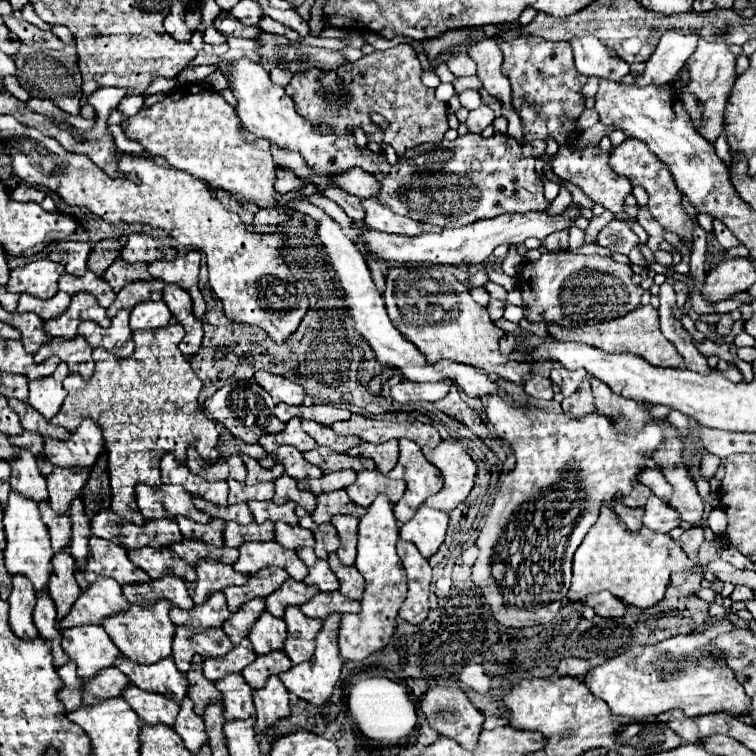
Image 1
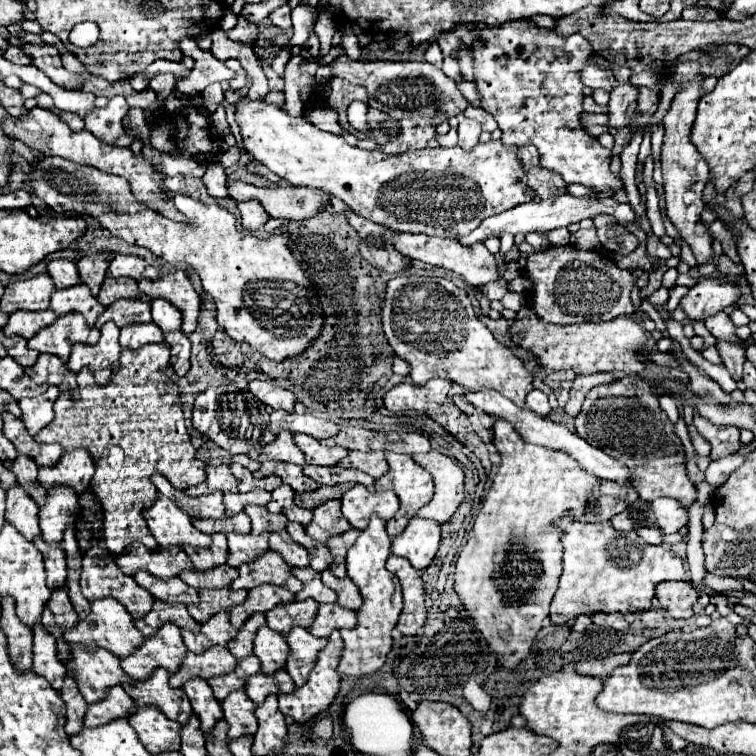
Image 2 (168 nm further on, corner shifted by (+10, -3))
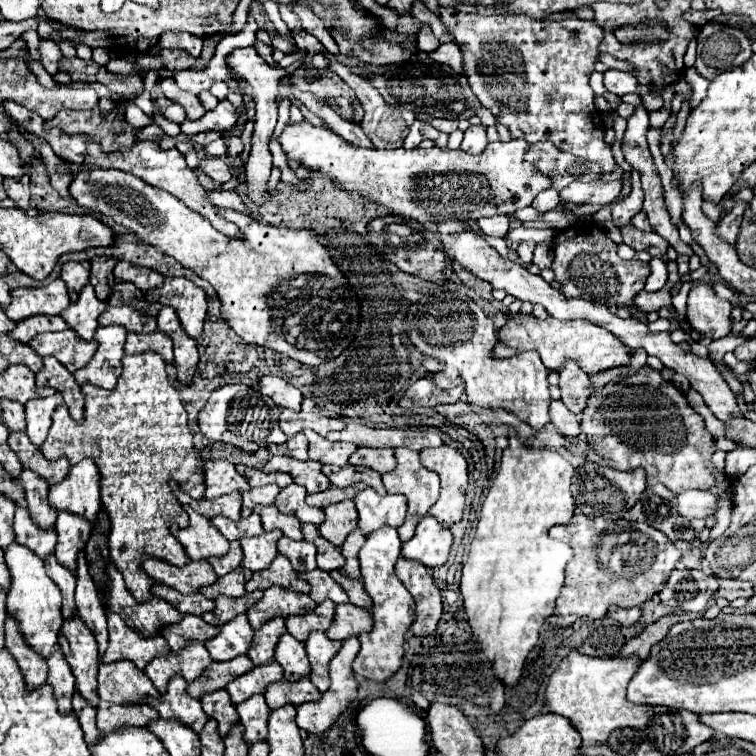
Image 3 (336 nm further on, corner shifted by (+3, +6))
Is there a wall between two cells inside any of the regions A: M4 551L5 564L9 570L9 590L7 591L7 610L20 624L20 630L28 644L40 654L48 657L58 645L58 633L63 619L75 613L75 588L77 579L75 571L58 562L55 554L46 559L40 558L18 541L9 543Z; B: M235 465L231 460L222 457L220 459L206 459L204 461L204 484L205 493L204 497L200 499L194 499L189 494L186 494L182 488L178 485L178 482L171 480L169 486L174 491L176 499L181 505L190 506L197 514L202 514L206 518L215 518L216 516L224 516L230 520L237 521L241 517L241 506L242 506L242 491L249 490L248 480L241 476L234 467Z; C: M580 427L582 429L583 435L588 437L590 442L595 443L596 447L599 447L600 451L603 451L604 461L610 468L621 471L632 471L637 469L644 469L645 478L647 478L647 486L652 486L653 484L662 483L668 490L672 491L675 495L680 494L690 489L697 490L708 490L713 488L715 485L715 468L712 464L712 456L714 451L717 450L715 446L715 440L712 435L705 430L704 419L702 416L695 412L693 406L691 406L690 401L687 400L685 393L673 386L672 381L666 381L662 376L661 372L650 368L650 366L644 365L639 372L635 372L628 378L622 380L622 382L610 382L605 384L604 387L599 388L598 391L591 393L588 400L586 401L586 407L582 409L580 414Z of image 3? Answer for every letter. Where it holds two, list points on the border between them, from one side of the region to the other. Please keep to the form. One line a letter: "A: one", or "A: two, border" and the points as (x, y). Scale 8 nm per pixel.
A: two, border (45, 559), (45, 572), (61, 593), (60, 611), (64, 617)
B: two, border (241, 492), (235, 490), (210, 499), (204, 497)
C: one

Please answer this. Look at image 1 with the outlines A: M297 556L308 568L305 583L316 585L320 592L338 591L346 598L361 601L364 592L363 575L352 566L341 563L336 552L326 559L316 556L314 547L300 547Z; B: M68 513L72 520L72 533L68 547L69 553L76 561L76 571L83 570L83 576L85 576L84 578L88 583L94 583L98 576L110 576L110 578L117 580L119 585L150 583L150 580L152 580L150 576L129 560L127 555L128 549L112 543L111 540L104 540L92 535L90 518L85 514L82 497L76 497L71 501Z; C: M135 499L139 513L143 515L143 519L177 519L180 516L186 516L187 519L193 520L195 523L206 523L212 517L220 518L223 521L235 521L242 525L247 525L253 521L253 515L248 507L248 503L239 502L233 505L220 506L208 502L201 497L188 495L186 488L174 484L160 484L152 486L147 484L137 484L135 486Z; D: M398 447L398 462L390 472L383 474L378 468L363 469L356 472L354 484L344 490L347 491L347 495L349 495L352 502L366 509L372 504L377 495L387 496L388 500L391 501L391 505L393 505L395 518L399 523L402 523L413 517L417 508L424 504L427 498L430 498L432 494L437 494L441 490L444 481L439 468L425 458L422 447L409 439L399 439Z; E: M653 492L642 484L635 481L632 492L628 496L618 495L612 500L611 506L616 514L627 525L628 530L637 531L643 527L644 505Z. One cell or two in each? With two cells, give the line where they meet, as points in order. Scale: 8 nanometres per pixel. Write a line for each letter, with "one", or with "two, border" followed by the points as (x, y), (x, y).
A: two, border (326, 558), (330, 570), (338, 579), (338, 590)
B: two, border (91, 534), (88, 538), (88, 553), (83, 569)
C: two, border (192, 496), (191, 499), (194, 505), (212, 516)
D: two, border (385, 474), (392, 478), (400, 478), (405, 483), (404, 492), (393, 505)
E: two, border (624, 497), (622, 500), (628, 506), (643, 507)

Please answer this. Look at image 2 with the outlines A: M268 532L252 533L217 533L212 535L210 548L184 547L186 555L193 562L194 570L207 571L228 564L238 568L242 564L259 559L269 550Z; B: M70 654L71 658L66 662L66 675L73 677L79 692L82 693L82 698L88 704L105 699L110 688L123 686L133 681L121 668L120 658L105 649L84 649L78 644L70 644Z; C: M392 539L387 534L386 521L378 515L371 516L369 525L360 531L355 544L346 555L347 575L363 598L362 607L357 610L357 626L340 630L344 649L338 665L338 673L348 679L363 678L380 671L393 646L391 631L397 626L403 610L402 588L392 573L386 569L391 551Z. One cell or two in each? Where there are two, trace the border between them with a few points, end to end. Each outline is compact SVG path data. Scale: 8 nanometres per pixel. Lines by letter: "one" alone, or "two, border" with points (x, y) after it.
A: two, border (226, 534), (227, 549), (227, 563)
B: one
C: one

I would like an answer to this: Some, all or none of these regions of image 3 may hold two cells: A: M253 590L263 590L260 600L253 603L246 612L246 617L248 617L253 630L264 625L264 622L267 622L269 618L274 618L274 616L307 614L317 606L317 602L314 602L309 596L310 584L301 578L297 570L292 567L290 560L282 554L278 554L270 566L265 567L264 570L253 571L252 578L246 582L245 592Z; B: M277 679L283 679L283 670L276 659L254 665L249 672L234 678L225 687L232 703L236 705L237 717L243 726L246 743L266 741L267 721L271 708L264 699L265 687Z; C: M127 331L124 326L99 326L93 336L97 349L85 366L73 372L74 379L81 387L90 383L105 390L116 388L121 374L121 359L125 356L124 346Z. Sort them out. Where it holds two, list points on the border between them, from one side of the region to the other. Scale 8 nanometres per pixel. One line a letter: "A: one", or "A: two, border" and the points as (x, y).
A: two, border (263, 591), (270, 585), (275, 584), (308, 594)
B: two, border (262, 693), (254, 693), (236, 705)
C: one

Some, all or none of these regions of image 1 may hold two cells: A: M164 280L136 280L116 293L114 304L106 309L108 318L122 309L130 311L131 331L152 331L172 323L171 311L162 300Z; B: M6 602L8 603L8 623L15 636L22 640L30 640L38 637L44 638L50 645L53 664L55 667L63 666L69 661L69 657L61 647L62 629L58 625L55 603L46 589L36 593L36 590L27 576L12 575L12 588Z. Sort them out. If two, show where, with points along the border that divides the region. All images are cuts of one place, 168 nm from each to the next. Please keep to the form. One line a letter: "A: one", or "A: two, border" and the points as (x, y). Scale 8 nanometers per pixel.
A: two, border (161, 300), (147, 299), (136, 303), (129, 310)
B: two, border (36, 593), (31, 619), (36, 627), (38, 636)

